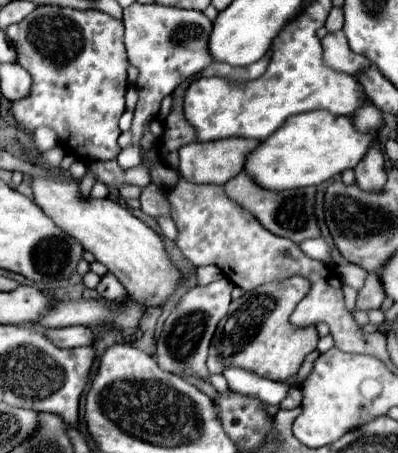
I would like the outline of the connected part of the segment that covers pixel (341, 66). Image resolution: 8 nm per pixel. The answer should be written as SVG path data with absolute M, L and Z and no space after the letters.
M343 32L327 34L321 40L321 46L323 46L325 64L331 66L337 72L347 72L347 74L355 76L361 68L365 68L369 64L369 60L365 60L365 56L359 56L359 54L351 52Z

